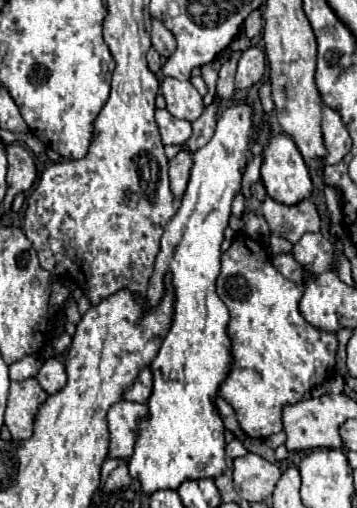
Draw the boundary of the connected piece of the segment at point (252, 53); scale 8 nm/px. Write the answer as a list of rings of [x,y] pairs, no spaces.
[[[250,46],[248,50],[242,52],[234,84],[236,84],[238,90],[246,90],[246,88],[258,84],[262,80],[264,72],[266,72],[266,56],[264,56],[264,52],[260,48]]]

